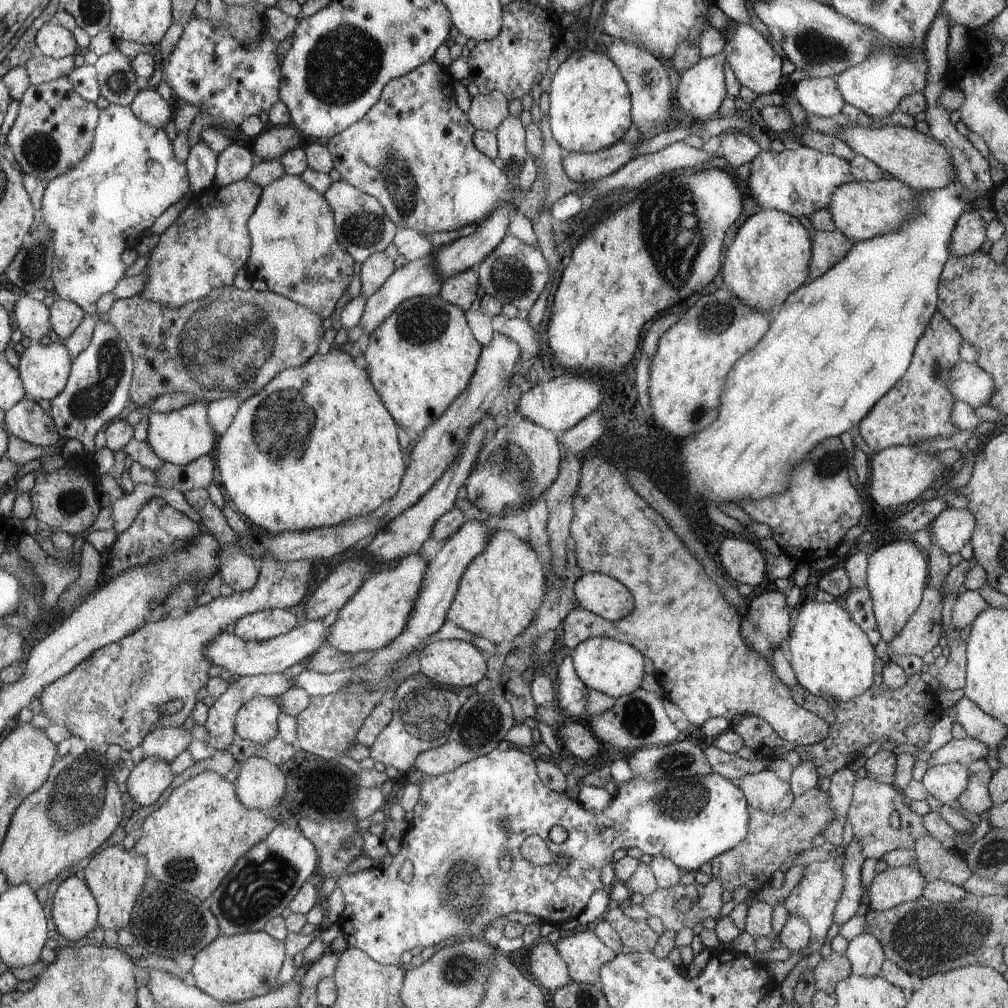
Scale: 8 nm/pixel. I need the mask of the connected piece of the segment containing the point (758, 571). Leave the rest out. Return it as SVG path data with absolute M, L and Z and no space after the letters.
M740 536L726 538L720 546L720 566L727 576L740 584L758 587L766 576L762 552Z

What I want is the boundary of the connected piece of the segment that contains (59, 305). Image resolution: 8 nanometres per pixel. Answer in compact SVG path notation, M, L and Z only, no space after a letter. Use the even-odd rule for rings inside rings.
M60 298L51 307L52 330L64 341L83 323L85 313L78 304Z

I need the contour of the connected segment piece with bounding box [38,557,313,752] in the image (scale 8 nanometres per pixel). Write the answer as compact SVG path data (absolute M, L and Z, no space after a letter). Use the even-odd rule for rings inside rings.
M267 557L260 561L260 570L256 585L248 591L234 591L230 596L218 596L210 604L196 606L192 611L184 614L182 618L169 616L158 622L147 621L143 627L127 635L119 642L110 644L95 651L79 667L74 668L68 675L62 676L55 683L49 685L38 700L42 705L42 713L52 724L66 727L72 735L86 741L96 752L105 748L117 746L126 751L132 751L143 743L143 740L163 727L180 727L182 722L190 716L196 694L208 682L208 670L212 662L205 655L207 645L224 633L225 628L234 624L244 616L270 609L284 609L302 605L304 596L308 595L310 580L312 580L313 562L303 559L295 562L280 563ZM180 699L184 708L171 716L160 712L160 705L168 701Z

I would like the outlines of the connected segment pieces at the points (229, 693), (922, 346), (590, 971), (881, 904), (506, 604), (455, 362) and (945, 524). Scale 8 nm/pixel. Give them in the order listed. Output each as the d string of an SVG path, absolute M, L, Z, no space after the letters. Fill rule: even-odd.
M269 673L268 675L247 675L238 678L236 682L227 687L226 692L222 694L208 710L208 721L204 724L209 733L209 742L206 742L209 750L224 751L232 742L235 734L234 718L237 711L243 707L248 700L255 699L256 696L280 697L288 689L295 687L294 678L286 678L284 673Z
M937 311L915 348L906 375L859 423L860 435L874 453L901 445L912 447L919 441L960 432L950 421L956 400L947 387L951 369L961 360L959 352L962 342L955 326Z
M592 930L566 936L556 943L556 949L570 967L572 982L594 985L600 980L599 972L604 964L617 956L605 946Z
M906 866L886 868L876 874L868 890L869 907L874 911L888 911L897 905L922 897L924 878L918 869Z
M497 530L487 548L464 572L446 620L495 645L514 641L531 626L548 588L547 580L531 546L520 542L512 532Z
M413 297L404 300L396 311L388 316L370 335L368 350L364 352L368 363L368 372L372 372L372 383L380 388L384 403L388 404L388 412L400 420L404 431L414 431L420 436L448 412L456 399L465 391L477 370L478 356L482 346L470 332L466 324L466 316L458 306L444 302L440 298Z
M947 508L928 526L931 542L940 546L944 553L957 553L971 543L976 518L967 508Z

